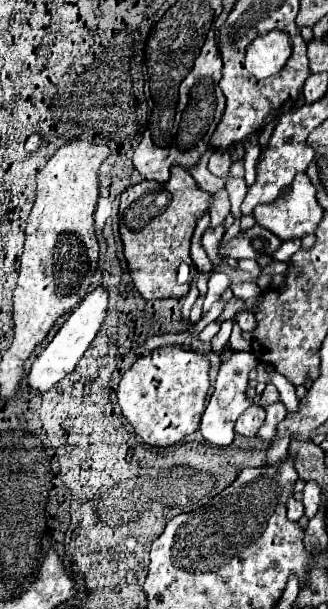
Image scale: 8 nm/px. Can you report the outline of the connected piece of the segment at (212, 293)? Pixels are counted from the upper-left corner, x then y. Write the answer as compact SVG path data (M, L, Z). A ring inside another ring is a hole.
M212 271L208 281L208 291L203 303L202 310L208 312L213 302L221 299L222 294L230 286L230 280L225 273Z

